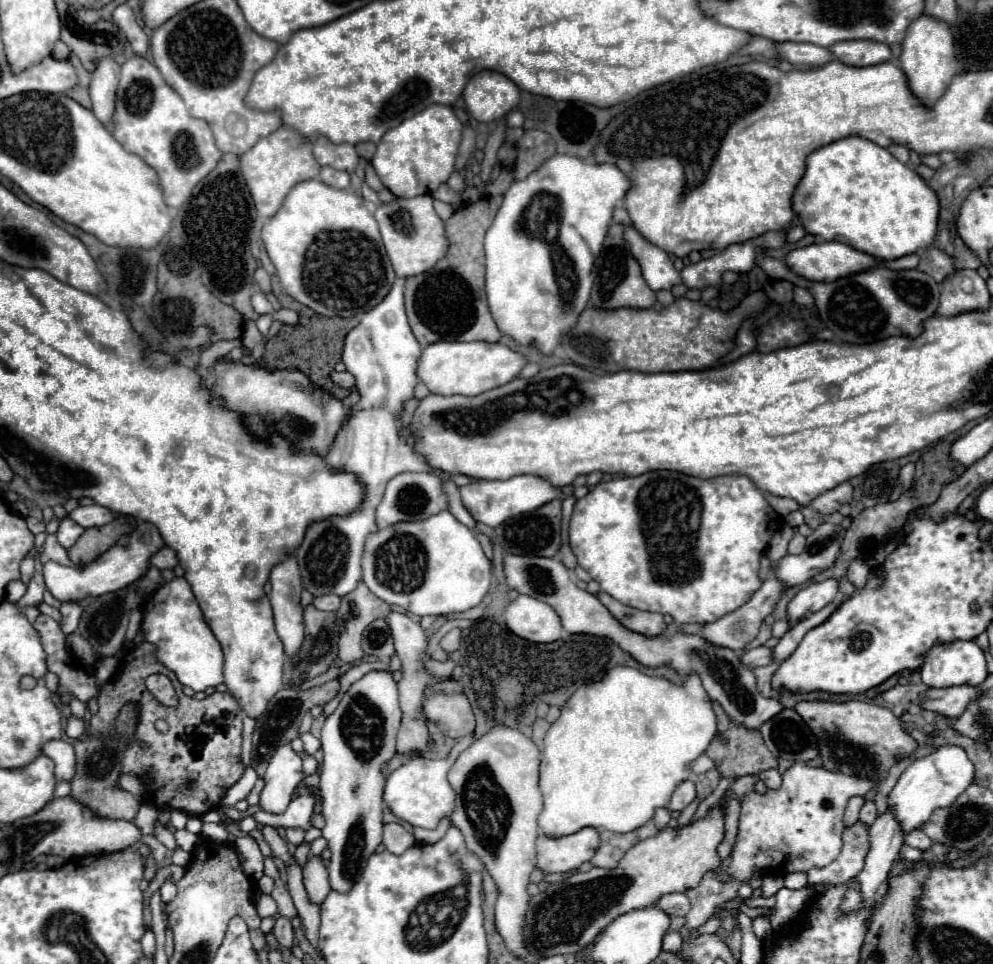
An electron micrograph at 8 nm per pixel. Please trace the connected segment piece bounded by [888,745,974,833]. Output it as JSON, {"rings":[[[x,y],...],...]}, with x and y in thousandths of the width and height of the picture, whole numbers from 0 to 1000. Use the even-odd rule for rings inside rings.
{"rings":[[[949,773],[943,779],[939,779],[933,785],[920,787],[916,796],[906,804],[902,816],[894,825],[894,835],[900,841],[904,854],[908,854],[908,862],[924,860],[941,839],[945,837],[957,837],[961,829],[979,812],[981,808],[981,794],[975,787],[973,779],[965,773]]]}

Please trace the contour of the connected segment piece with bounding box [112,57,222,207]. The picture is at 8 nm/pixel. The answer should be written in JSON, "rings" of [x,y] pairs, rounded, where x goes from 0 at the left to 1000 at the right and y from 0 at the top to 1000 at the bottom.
{"rings":[[[135,59],[123,67],[113,140],[127,157],[143,163],[157,177],[169,215],[181,215],[224,163],[209,128],[189,117],[181,99],[145,59]]]}

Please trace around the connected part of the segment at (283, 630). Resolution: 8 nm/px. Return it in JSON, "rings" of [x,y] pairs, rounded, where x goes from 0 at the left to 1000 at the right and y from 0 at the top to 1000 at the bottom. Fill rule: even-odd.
{"rings":[[[292,578],[286,584],[278,586],[272,594],[272,626],[276,632],[276,644],[280,661],[286,667],[286,677],[294,690],[300,690],[300,675],[306,667],[306,642],[302,630],[304,603],[300,596],[298,580]]]}

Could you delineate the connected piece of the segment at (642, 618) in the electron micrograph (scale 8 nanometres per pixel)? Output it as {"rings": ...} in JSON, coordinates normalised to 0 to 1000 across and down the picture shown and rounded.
{"rings":[[[602,615],[604,626],[616,636],[616,640],[628,648],[630,652],[651,659],[651,661],[661,661],[665,657],[671,655],[671,646],[669,640],[665,636],[655,636],[655,634],[645,634],[632,628],[626,628],[624,623],[620,623],[618,619],[614,619],[612,615]]]}

